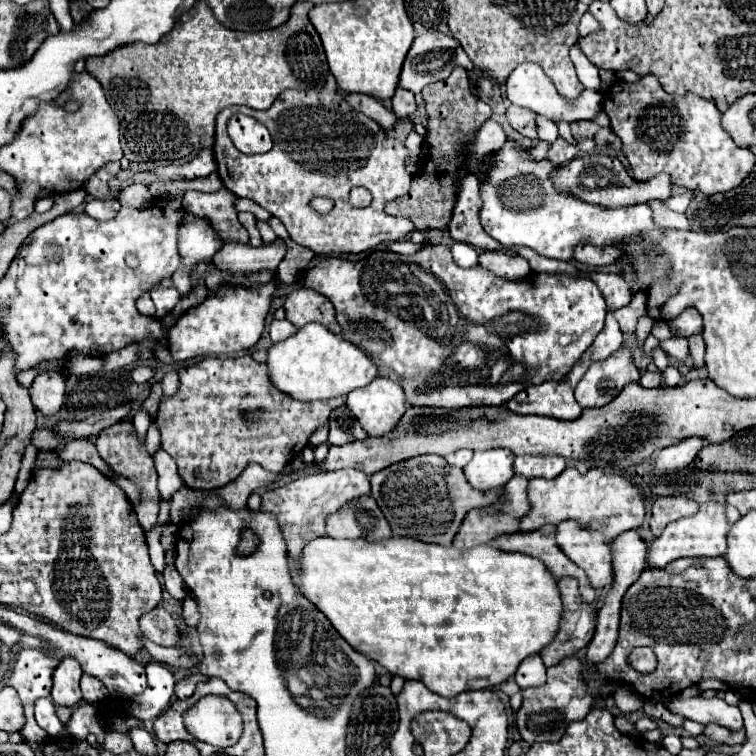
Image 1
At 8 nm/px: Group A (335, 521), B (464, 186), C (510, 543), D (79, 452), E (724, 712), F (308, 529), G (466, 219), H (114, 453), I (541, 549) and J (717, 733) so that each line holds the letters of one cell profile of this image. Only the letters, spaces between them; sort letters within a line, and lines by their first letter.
A
B G
C I
D
E
F
H
J

